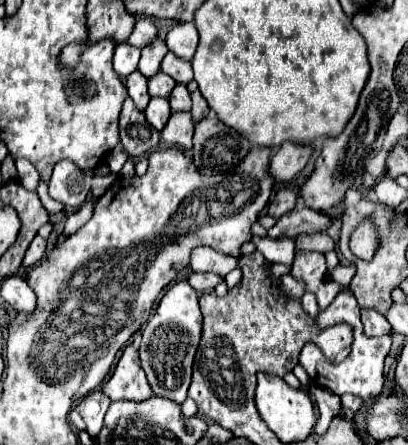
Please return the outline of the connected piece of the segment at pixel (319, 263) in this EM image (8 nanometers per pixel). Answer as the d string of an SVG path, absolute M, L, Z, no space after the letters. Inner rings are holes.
M299 252L294 258L290 274L304 282L304 290L312 292L318 300L318 308L326 310L343 286L326 279L326 258L320 252Z

